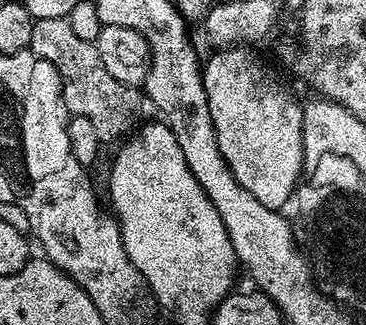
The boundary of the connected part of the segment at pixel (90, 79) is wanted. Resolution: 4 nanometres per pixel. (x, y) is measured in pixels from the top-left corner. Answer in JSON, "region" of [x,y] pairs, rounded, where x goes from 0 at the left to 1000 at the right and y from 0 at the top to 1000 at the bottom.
{"region":[[[178,55],[90,62],[82,151],[117,185],[131,185],[164,222],[178,326],[189,351],[246,366],[276,437],[325,437],[374,394],[372,357],[383,348],[385,277],[322,255],[322,243],[311,243],[311,231],[301,231],[301,218],[279,206],[260,135],[216,126],[194,102]]]}

